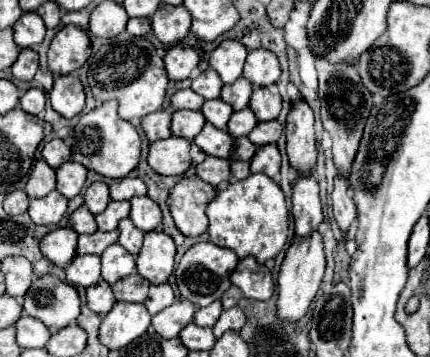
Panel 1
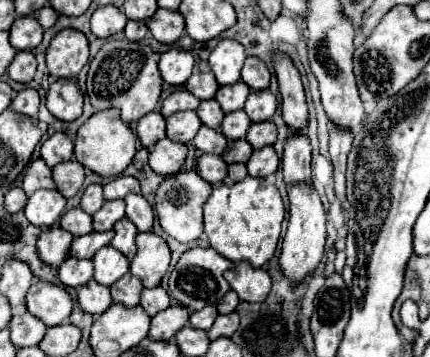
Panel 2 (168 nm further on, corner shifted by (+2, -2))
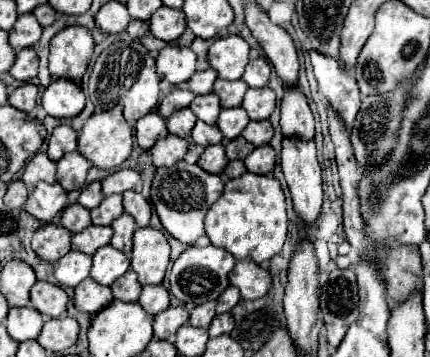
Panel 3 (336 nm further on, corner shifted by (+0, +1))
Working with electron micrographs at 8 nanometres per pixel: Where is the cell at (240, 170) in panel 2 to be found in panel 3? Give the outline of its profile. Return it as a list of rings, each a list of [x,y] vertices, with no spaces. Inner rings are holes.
[[[232,160],[232,162],[228,162],[228,166],[224,168],[224,178],[226,180],[234,180],[234,178],[238,178],[238,176],[242,176],[246,172],[246,166],[244,166],[244,162],[242,160]]]

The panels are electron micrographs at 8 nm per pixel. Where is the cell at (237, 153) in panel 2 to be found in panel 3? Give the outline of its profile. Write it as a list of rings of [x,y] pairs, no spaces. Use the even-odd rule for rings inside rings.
[[[238,136],[238,138],[234,138],[234,140],[228,140],[228,142],[224,144],[224,148],[226,148],[228,160],[236,160],[236,158],[244,160],[244,158],[254,150],[254,146],[252,146],[246,138],[242,138],[242,136]]]

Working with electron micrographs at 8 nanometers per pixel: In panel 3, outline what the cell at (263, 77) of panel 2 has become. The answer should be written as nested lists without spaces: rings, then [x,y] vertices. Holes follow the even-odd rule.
[[[264,58],[250,60],[250,64],[246,66],[246,72],[242,76],[242,80],[250,88],[264,88],[268,84],[268,78],[270,78],[270,64]]]

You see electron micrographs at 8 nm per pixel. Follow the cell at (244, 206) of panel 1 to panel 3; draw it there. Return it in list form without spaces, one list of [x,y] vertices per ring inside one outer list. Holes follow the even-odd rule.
[[[246,172],[244,176],[226,182],[222,196],[210,206],[206,214],[206,234],[218,248],[228,250],[236,260],[252,258],[262,264],[276,256],[286,240],[286,202],[280,182],[272,176]]]

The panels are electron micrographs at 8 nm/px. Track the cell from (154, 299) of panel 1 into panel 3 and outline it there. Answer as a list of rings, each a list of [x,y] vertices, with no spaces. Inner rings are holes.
[[[144,286],[138,302],[142,304],[142,308],[148,314],[156,316],[158,312],[162,312],[162,310],[166,310],[170,306],[170,294],[168,294],[168,290],[164,286]]]

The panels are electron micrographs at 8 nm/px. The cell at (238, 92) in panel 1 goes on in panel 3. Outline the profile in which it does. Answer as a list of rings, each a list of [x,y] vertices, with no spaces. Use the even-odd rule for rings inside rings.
[[[216,80],[214,82],[214,94],[218,94],[222,108],[236,108],[242,106],[244,94],[248,86],[242,80],[230,82],[230,80]]]

